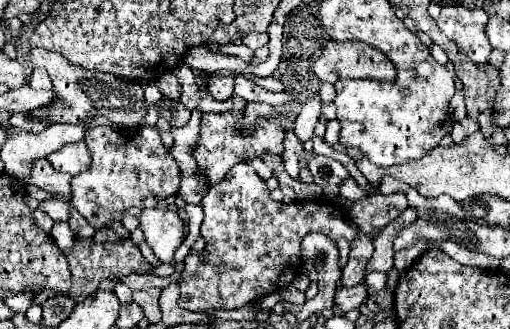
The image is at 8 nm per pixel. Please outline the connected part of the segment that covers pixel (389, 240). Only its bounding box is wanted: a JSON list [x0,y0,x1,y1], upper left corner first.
[365,211,411,275]

